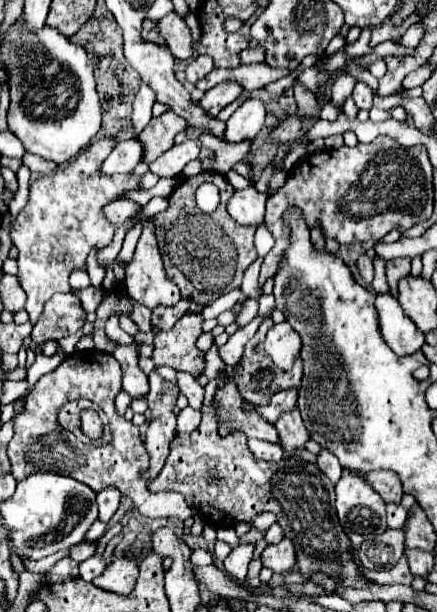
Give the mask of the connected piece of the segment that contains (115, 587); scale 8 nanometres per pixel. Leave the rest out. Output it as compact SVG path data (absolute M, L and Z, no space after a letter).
M122 556L114 560L102 576L94 578L92 584L116 594L130 594L136 586L136 580L138 580L138 564L132 558Z

